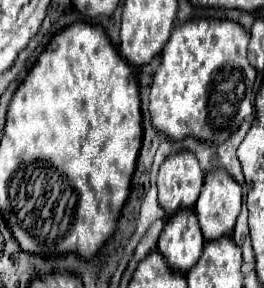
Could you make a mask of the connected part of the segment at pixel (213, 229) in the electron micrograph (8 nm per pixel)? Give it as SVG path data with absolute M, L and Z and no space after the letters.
M211 170L205 174L201 196L195 204L195 214L205 240L231 236L231 228L241 210L241 186L225 172Z

